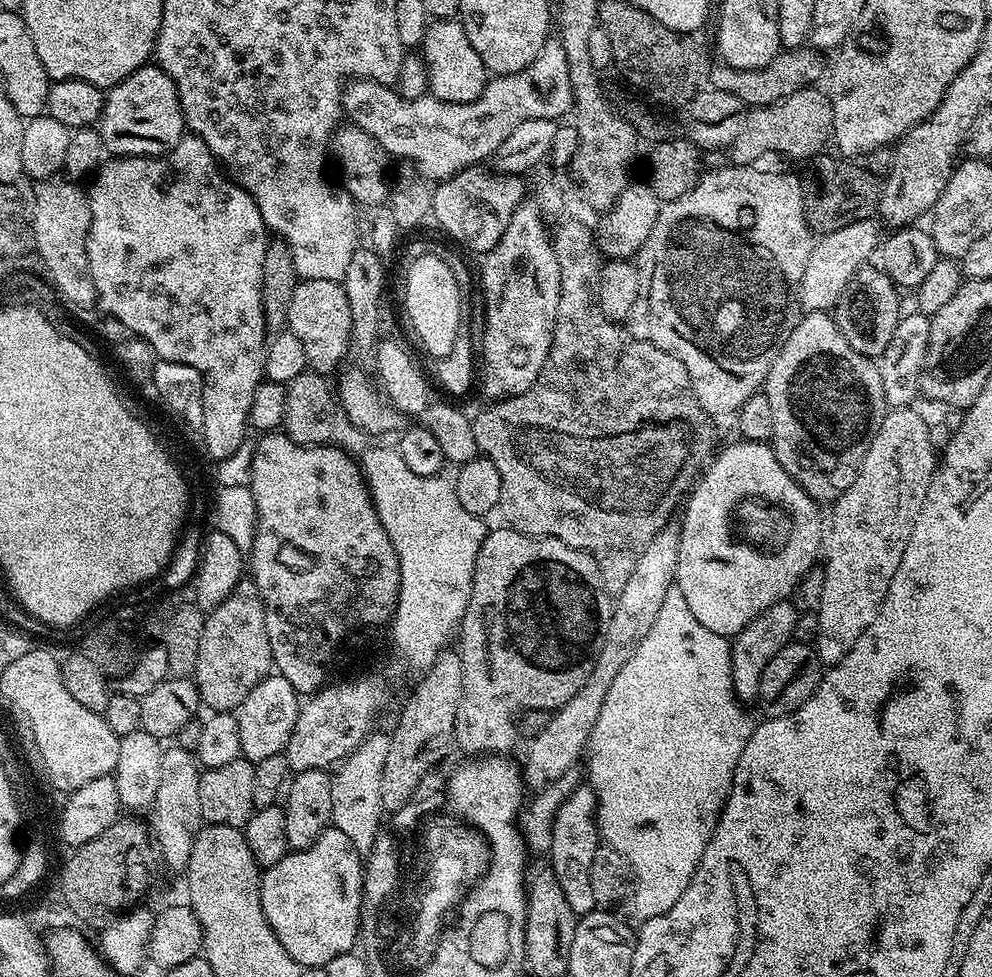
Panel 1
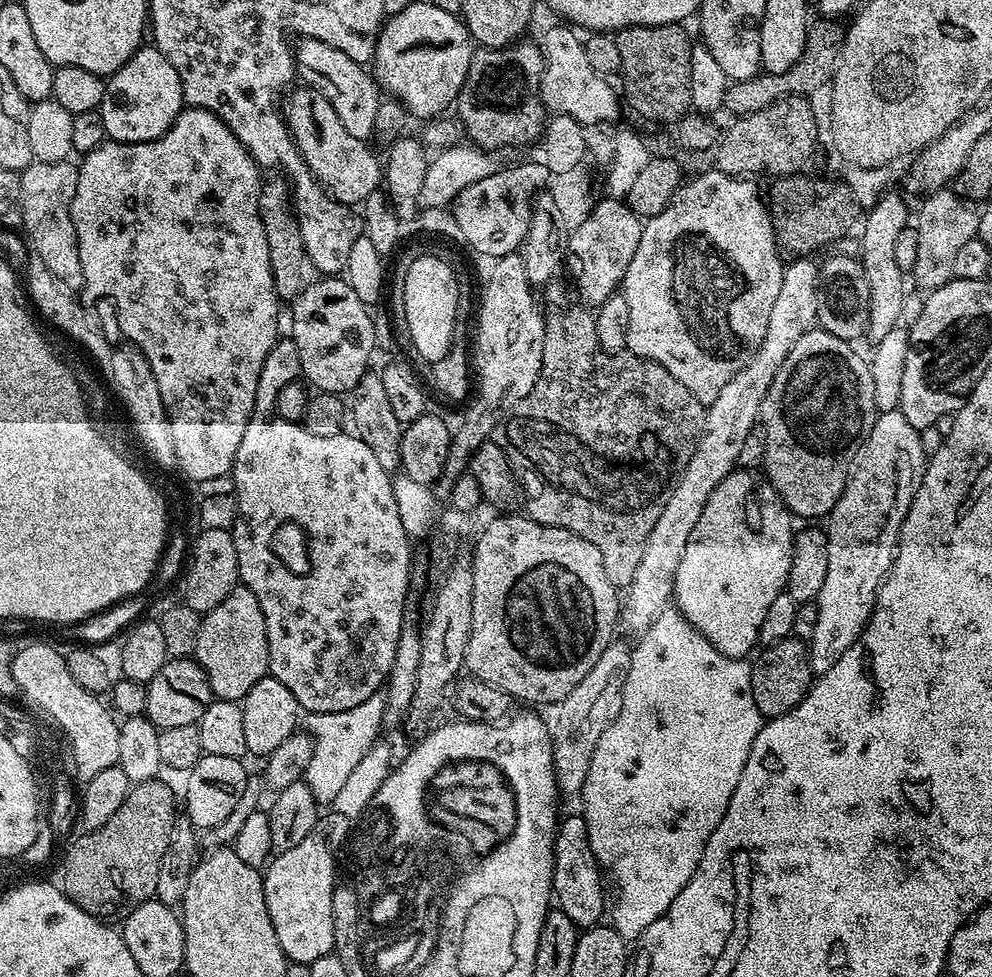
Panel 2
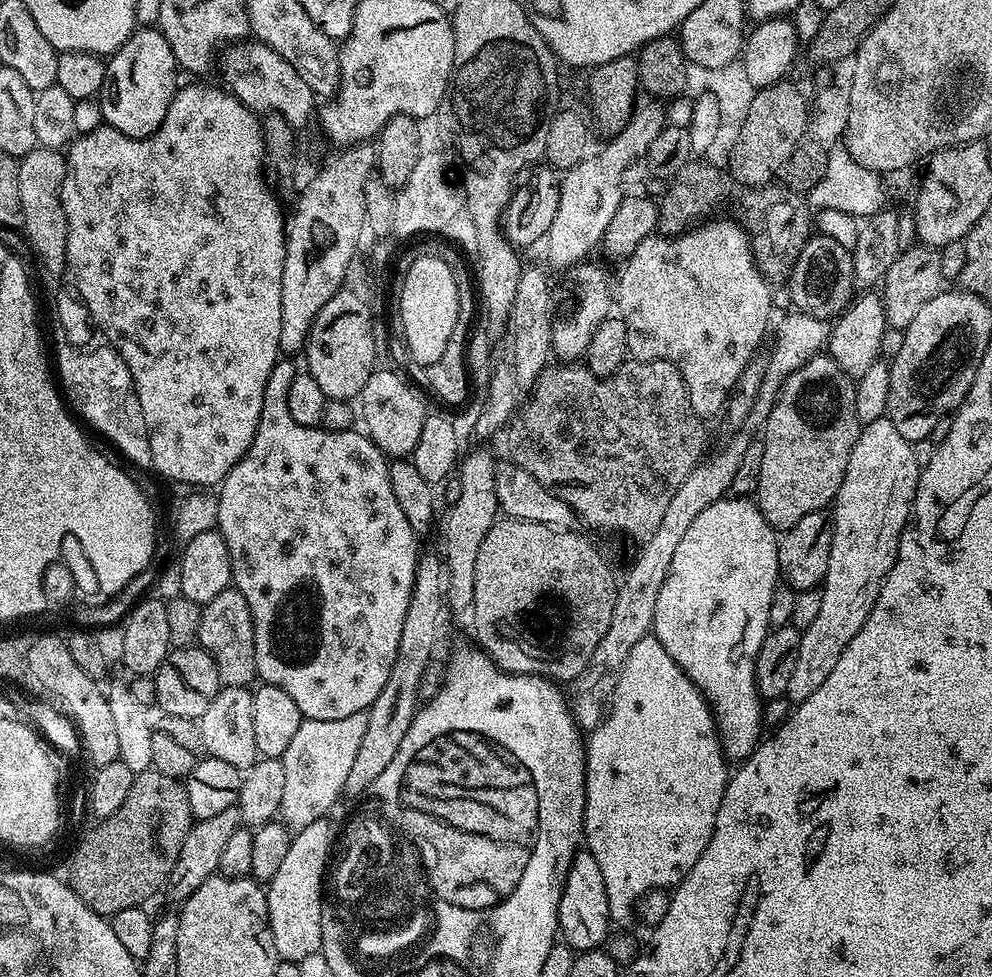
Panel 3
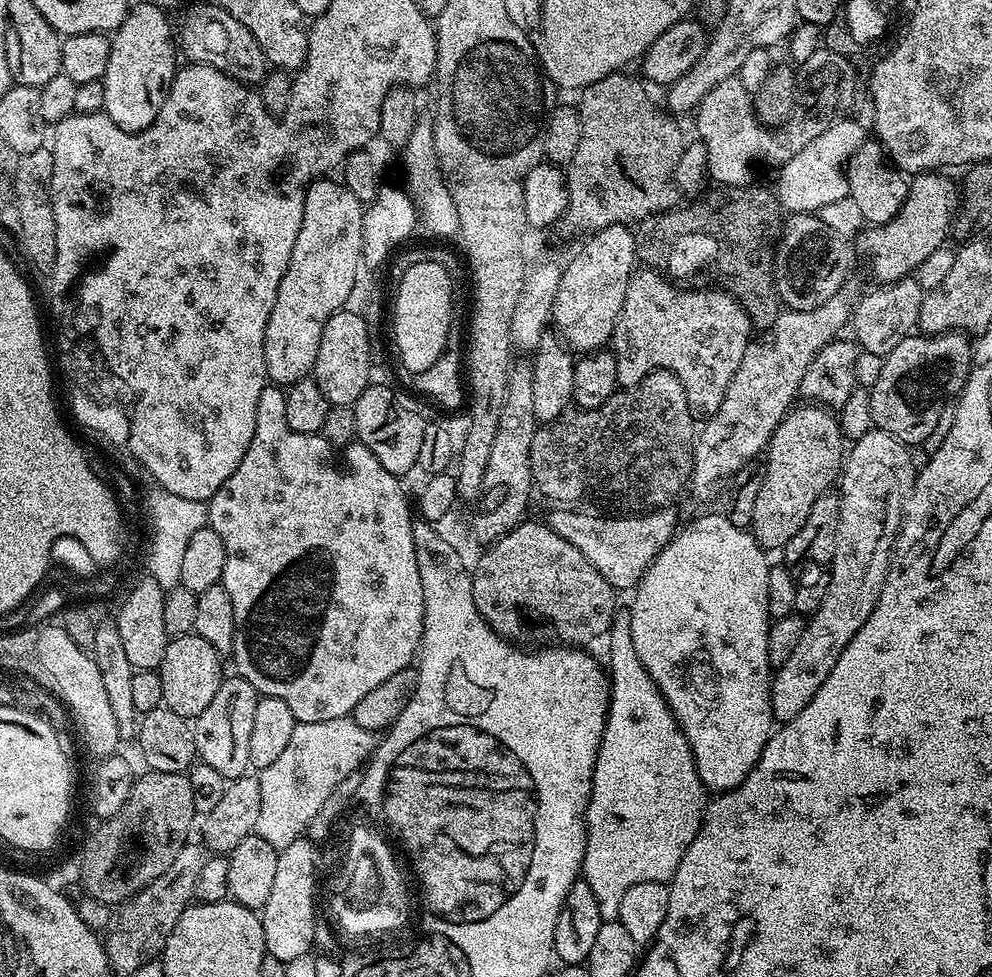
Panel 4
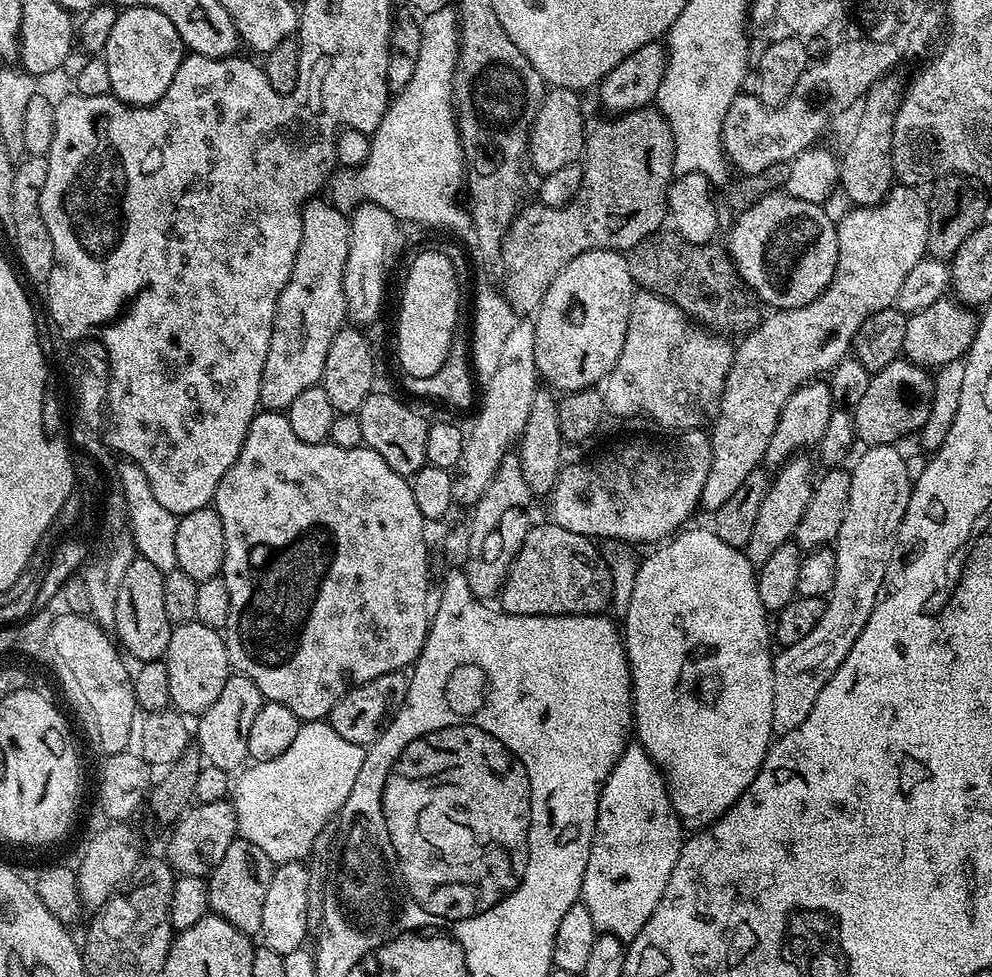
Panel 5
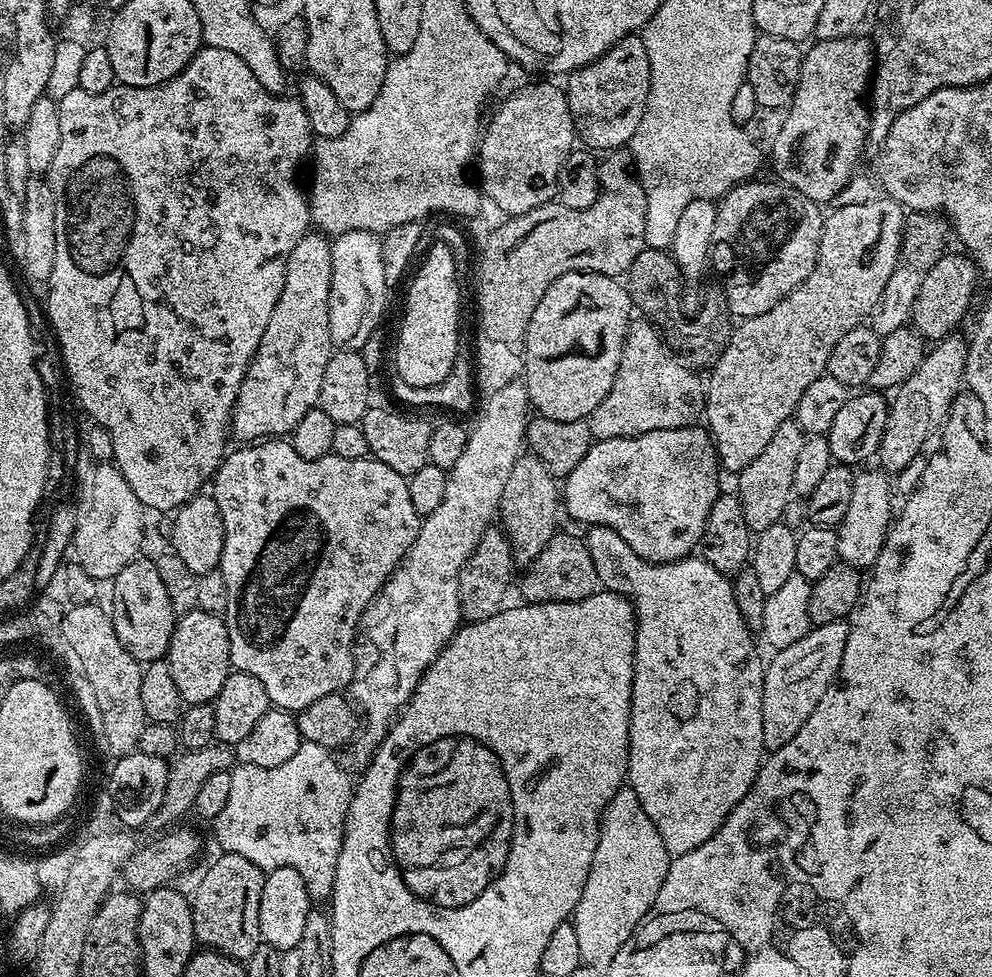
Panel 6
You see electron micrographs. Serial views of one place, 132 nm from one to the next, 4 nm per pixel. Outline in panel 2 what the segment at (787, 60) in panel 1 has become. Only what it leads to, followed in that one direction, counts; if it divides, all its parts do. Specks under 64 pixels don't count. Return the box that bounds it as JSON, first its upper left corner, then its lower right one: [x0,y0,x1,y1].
[724,18,845,117]

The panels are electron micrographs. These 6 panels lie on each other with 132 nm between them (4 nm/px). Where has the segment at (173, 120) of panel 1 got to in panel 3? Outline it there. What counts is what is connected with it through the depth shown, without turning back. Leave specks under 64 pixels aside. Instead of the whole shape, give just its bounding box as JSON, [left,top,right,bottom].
[99,27,178,138]

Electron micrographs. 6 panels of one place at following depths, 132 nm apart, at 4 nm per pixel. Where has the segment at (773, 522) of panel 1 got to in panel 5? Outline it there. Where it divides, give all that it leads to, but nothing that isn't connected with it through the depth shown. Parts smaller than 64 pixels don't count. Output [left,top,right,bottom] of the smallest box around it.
[622,527,774,830]

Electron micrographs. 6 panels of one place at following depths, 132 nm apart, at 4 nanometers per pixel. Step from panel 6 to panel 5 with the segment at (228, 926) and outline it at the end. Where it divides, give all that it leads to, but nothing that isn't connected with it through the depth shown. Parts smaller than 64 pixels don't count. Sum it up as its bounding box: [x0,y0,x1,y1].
[207,838,273,937]

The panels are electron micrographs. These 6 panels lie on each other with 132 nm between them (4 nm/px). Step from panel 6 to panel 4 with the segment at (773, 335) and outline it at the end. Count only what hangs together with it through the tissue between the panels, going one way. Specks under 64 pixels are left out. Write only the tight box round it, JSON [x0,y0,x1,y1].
[546,171,960,590]

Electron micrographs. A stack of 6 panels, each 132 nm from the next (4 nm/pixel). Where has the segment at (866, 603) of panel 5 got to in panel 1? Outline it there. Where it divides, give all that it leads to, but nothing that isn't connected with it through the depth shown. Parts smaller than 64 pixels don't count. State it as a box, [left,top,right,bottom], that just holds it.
[814,406,938,666]

